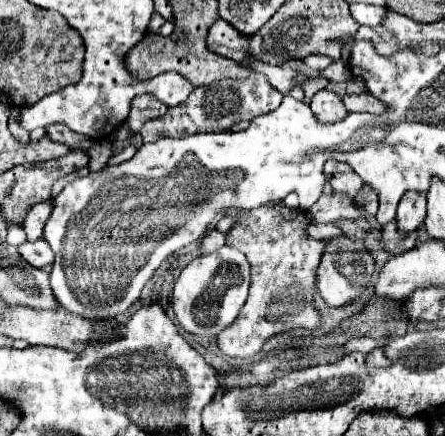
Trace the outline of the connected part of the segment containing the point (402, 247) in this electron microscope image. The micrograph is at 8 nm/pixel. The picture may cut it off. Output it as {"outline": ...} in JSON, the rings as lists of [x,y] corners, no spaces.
{"outline":[[[391,221],[391,223],[381,227],[381,247],[385,251],[389,251],[389,253],[405,253],[405,251],[415,247],[417,239],[419,239],[417,233],[413,233],[413,235],[399,235],[395,221]]]}

